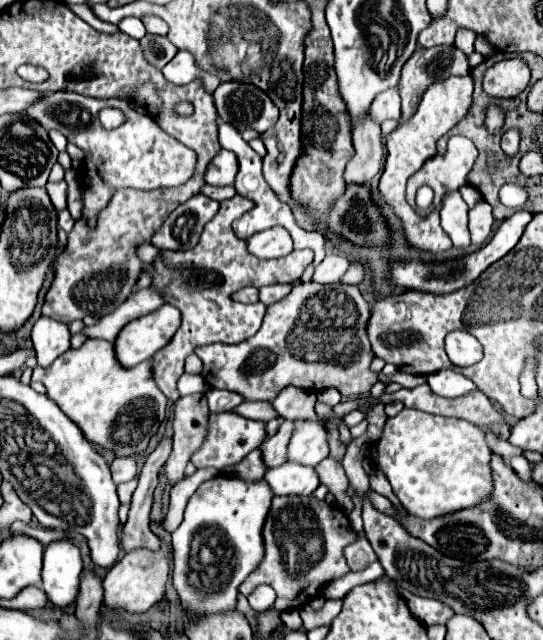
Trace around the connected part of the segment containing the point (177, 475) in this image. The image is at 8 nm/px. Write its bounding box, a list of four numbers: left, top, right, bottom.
[164,393,208,487]

